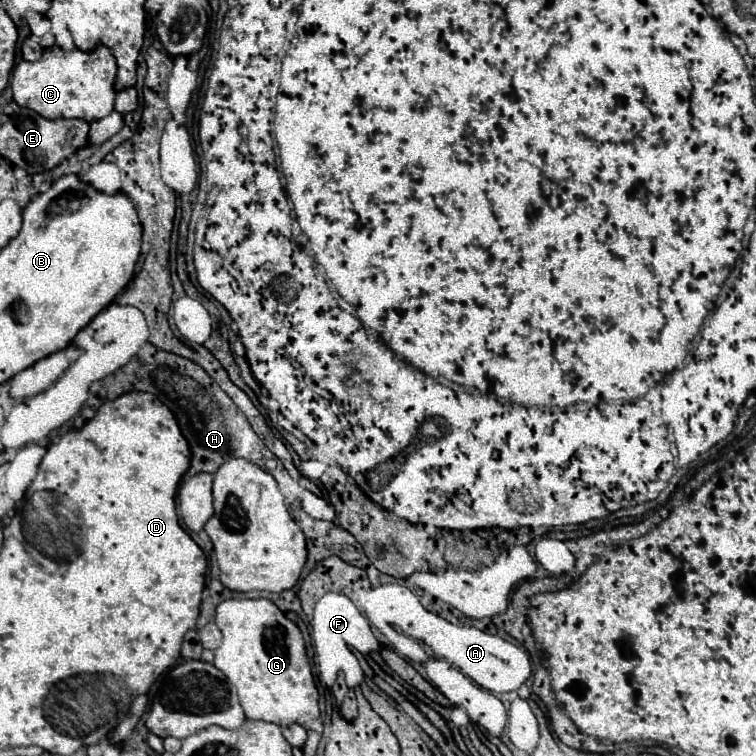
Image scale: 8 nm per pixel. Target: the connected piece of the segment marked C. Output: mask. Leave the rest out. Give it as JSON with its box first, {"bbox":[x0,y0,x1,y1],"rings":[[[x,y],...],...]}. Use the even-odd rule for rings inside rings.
{"bbox":[11,45,117,121],"rings":[[[103,45],[93,51],[65,51],[59,47],[43,49],[41,61],[29,63],[21,61],[13,69],[11,91],[19,107],[29,107],[45,119],[83,119],[97,121],[113,111],[113,83],[115,83],[117,65],[111,51]]]}

